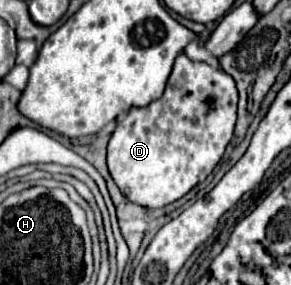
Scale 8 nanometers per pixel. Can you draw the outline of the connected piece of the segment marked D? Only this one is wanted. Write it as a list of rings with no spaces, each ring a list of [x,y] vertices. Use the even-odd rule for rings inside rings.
[[[181,53],[175,59],[163,97],[149,103],[147,107],[133,107],[127,113],[127,117],[123,117],[117,123],[107,149],[109,173],[119,191],[129,201],[143,205],[147,209],[165,207],[181,199],[197,183],[207,179],[213,167],[221,161],[225,147],[233,137],[235,119],[237,119],[237,89],[233,77],[221,69],[209,67],[207,63],[195,63]]]

